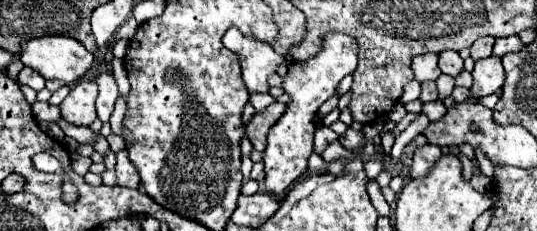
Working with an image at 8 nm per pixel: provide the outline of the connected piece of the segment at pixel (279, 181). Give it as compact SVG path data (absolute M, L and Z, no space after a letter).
M332 33L326 35L322 41L322 51L308 59L308 61L296 61L288 67L288 73L282 81L284 91L292 97L292 103L288 103L286 113L278 119L278 123L268 133L268 147L264 151L264 173L266 173L266 191L272 195L282 195L306 169L308 169L308 157L314 151L314 117L318 113L318 107L336 91L338 83L354 73L358 65L358 45L356 39L344 33Z

